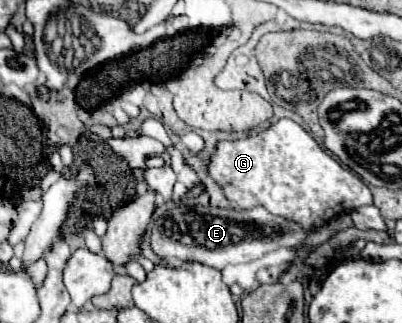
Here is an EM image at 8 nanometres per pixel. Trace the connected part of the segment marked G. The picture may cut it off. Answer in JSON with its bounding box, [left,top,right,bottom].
[205,118,373,230]

